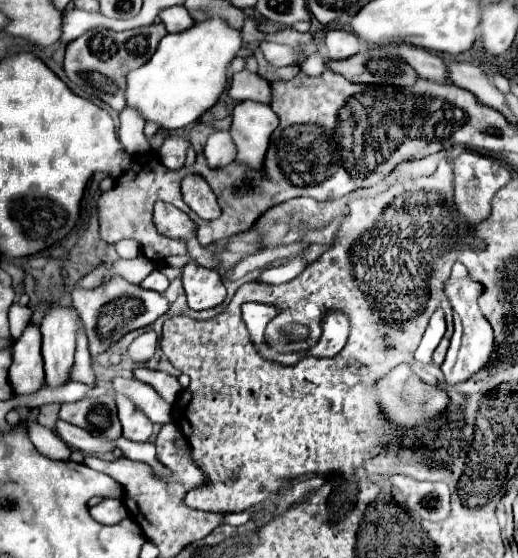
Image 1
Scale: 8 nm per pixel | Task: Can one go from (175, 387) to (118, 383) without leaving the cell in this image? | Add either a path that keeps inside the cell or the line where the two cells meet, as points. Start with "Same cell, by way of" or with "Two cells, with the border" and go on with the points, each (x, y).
Two cells, with the border (130, 375), (141, 382), (145, 382), (145, 384), (156, 387), (156, 391), (169, 404), (173, 405)

